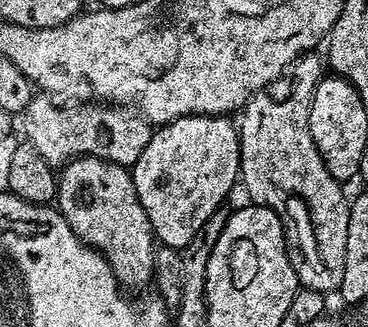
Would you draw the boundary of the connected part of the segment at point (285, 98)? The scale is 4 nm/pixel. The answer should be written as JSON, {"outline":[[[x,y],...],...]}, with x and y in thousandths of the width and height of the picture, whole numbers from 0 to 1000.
{"outline":[[[840,159],[823,177],[807,177],[761,235],[745,242],[739,254],[704,287],[688,287],[658,327],[658,346],[649,352],[647,370],[647,520],[652,508],[652,532],[663,541],[663,581],[674,590],[671,615],[701,630],[728,630],[747,642],[753,654],[769,661],[804,700],[804,740],[815,749],[815,777],[826,792],[818,795],[815,813],[810,801],[810,862],[829,887],[851,887],[867,893],[921,890],[929,869],[929,844],[940,832],[940,709],[946,706],[946,645],[951,639],[948,609],[935,609],[938,572],[916,557],[910,544],[897,538],[897,526],[886,526],[886,508],[875,502],[875,477],[864,465],[864,453],[853,440],[853,428],[842,416],[842,318],[848,315],[848,287],[859,278],[859,263],[870,254],[875,217],[870,217],[870,190],[875,202],[875,177],[867,162]]]}

